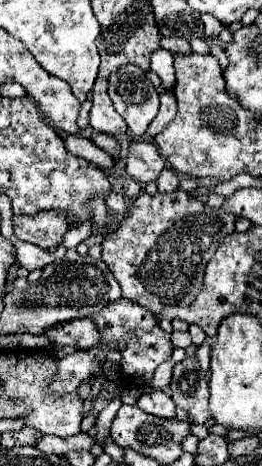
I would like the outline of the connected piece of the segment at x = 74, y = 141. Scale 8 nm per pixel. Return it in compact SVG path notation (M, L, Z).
M68 136L64 140L66 144L66 150L80 156L80 158L86 158L88 162L96 164L100 170L110 170L114 166L114 160L110 154L106 154L102 148L98 148L90 138L86 136Z

